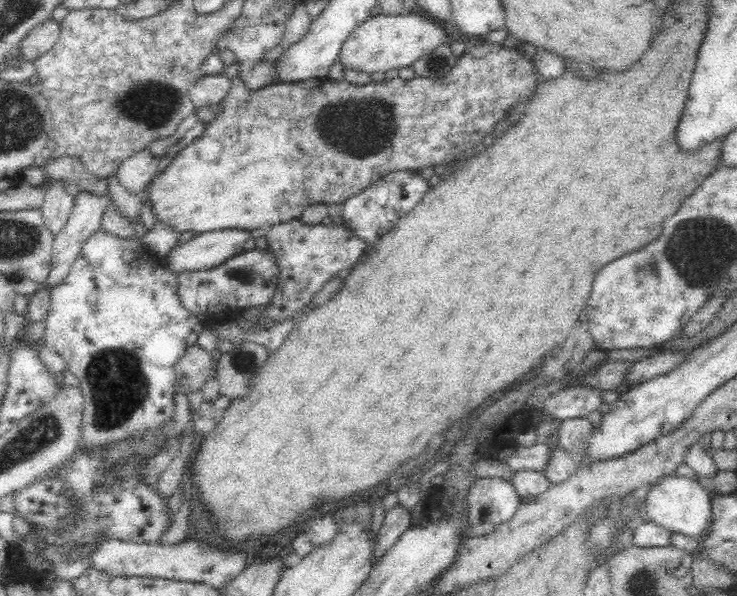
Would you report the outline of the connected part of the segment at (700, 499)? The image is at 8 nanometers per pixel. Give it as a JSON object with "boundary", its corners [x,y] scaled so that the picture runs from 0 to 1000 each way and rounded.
{"boundary":[[[915,797],[898,800],[879,827],[879,869],[891,881],[947,906],[961,899],[969,883],[969,854],[966,839],[957,819],[934,802],[919,802]]]}

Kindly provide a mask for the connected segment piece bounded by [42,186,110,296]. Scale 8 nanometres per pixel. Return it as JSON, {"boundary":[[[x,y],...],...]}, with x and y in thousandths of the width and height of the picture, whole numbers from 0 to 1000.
{"boundary":[[[118,312],[110,315],[110,322],[100,337],[98,356],[94,359],[84,386],[77,389],[72,406],[66,463],[62,465],[62,470],[60,470],[57,477],[57,483],[65,488],[65,497],[69,497],[69,490],[76,482],[87,477],[90,465],[98,456],[100,438],[109,419],[111,419],[114,406],[119,403],[119,396],[122,396],[128,386],[137,383],[136,356],[141,352],[141,346],[144,346],[145,341],[149,341],[145,331],[126,327]]]}

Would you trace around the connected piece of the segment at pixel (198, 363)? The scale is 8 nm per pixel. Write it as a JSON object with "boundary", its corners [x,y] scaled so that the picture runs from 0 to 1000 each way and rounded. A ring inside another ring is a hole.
{"boundary":[[[267,577],[256,581],[237,611],[237,649],[242,658],[256,663],[271,654],[290,622],[292,607],[286,592],[275,589]]]}

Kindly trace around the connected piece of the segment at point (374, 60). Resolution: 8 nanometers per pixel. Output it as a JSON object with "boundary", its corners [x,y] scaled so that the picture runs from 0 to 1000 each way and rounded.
{"boundary":[[[570,15],[550,17],[540,25],[518,22],[502,27],[469,64],[460,99],[467,114],[480,112],[502,122],[541,117],[560,111],[562,104],[586,91],[592,81],[611,74],[612,50],[609,42],[600,40]]]}

